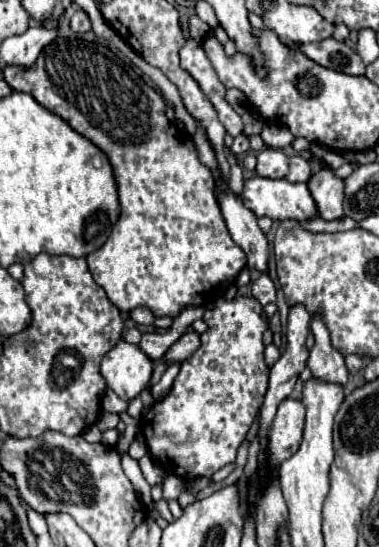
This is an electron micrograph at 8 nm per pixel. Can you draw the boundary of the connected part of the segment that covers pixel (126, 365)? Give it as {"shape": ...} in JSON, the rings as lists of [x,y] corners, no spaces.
{"shape":[[[119,341],[103,357],[101,375],[111,391],[115,391],[121,399],[131,401],[149,385],[153,365],[155,363],[151,363],[137,345]]]}

